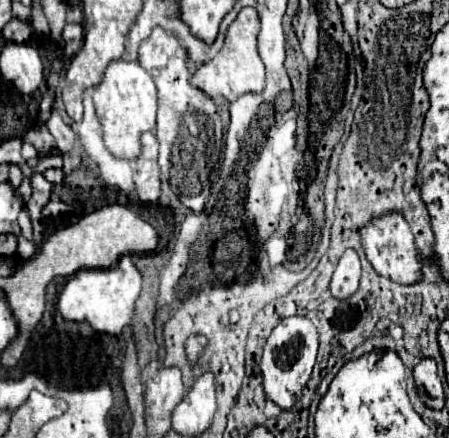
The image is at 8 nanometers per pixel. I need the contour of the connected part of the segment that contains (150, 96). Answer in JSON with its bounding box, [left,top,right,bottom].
[83,60,159,160]

